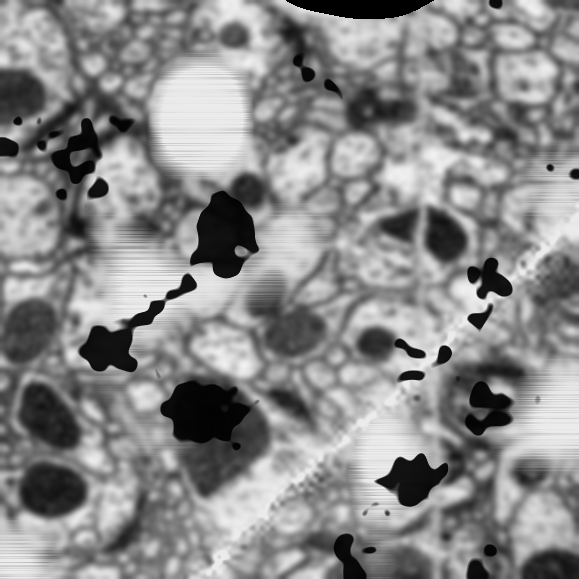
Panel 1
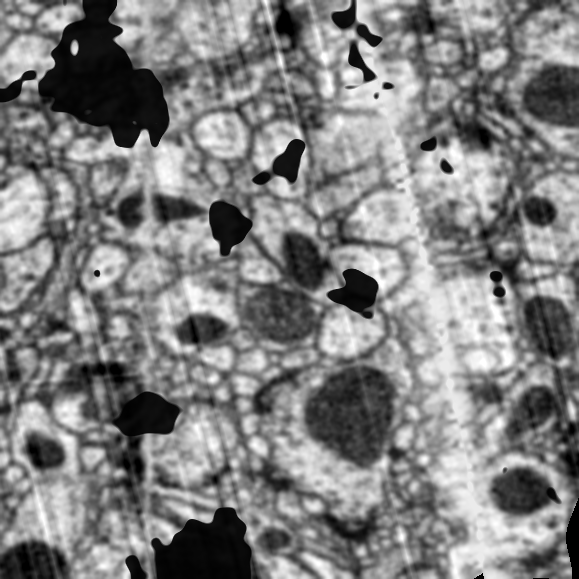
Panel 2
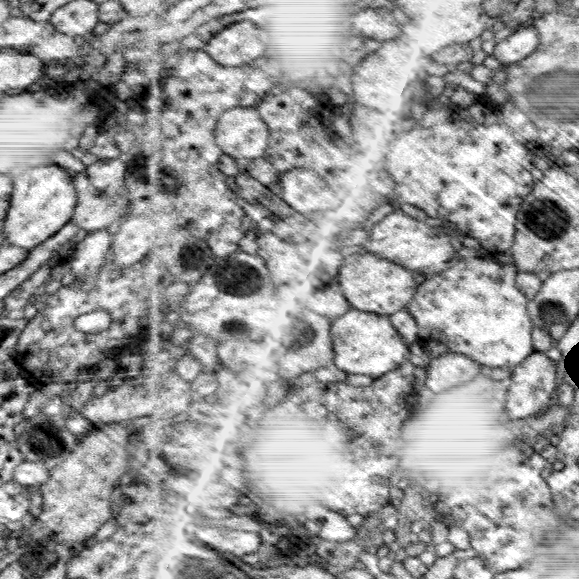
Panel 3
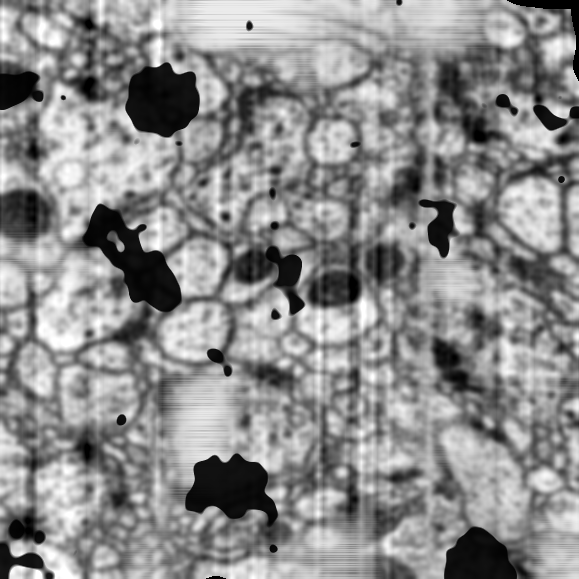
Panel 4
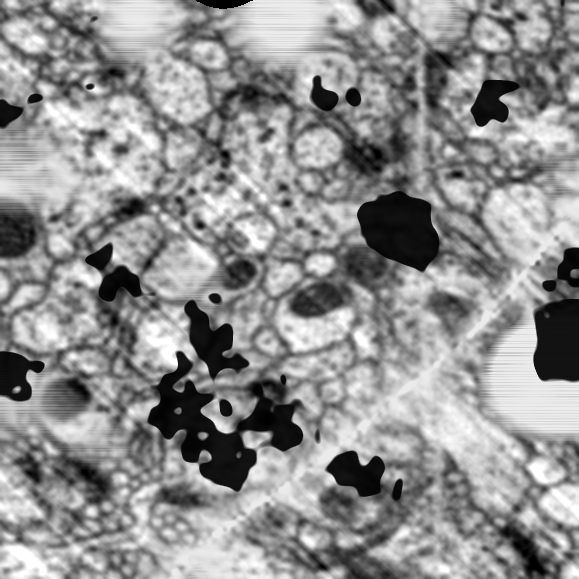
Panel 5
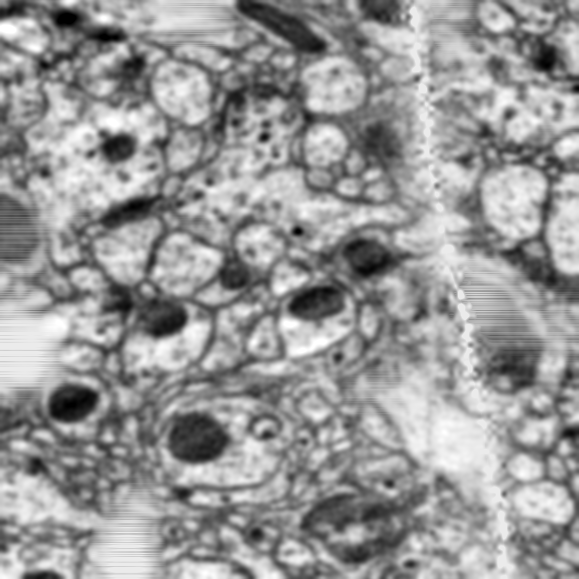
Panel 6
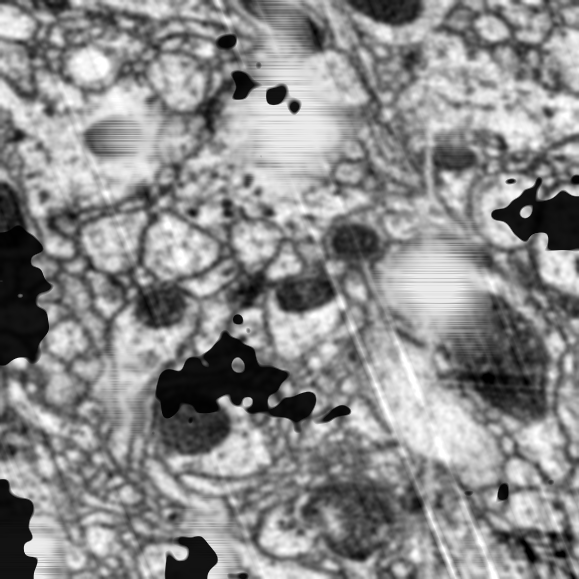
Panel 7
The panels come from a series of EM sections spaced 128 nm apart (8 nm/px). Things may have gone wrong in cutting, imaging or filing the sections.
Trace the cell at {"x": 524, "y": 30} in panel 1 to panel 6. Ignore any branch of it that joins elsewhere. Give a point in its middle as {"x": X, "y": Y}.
{"x": 493, "y": 15}

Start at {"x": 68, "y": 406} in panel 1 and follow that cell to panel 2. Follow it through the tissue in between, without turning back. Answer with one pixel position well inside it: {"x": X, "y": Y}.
{"x": 528, "y": 407}

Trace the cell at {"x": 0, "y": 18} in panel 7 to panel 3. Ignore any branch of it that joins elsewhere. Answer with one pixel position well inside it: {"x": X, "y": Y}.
{"x": 521, "y": 44}

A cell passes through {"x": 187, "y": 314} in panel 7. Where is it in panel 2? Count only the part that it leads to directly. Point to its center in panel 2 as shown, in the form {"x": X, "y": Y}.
{"x": 349, "y": 330}

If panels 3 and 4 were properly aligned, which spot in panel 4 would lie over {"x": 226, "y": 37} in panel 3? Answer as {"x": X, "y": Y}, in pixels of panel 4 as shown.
{"x": 356, "y": 47}

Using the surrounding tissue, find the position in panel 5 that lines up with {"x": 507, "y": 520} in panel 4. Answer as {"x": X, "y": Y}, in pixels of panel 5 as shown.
{"x": 516, "y": 512}

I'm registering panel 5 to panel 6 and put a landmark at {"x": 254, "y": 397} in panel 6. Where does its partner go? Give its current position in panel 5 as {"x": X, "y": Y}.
{"x": 244, "y": 395}

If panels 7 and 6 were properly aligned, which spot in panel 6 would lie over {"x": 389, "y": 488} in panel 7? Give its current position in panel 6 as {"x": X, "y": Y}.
{"x": 390, "y": 498}

